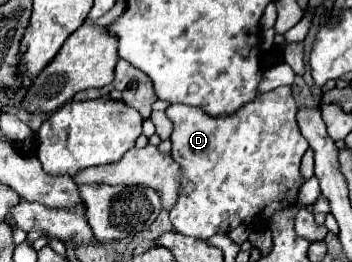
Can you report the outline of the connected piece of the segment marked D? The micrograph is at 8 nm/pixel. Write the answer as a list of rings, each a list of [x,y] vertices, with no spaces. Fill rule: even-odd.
[[[290,86],[258,94],[250,106],[242,106],[230,118],[210,118],[202,110],[182,104],[172,104],[166,116],[174,122],[170,154],[182,170],[180,194],[170,210],[176,232],[208,240],[236,226],[264,226],[274,212],[298,202],[300,160],[308,142],[294,118],[296,104]]]

